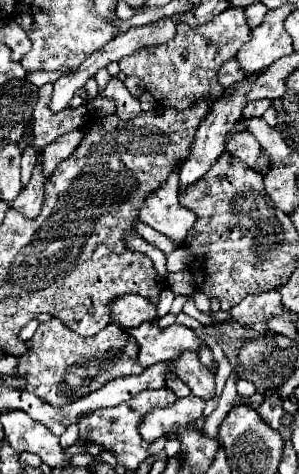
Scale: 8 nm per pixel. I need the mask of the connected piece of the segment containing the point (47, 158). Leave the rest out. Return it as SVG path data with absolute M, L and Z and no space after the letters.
M74 129L70 133L60 135L56 141L52 141L50 145L46 145L42 149L42 169L46 173L46 177L50 177L50 173L54 173L54 169L58 167L60 161L64 161L66 157L70 157L70 153L74 153L74 149L80 145L84 137L84 129Z

